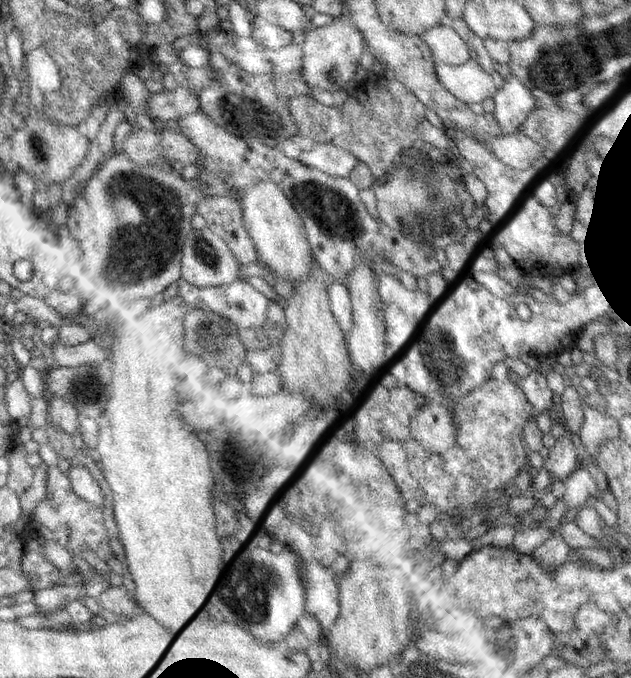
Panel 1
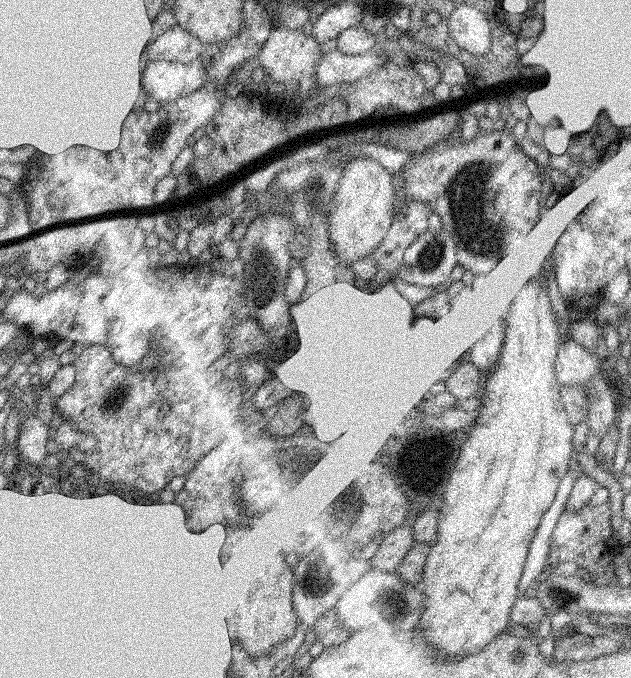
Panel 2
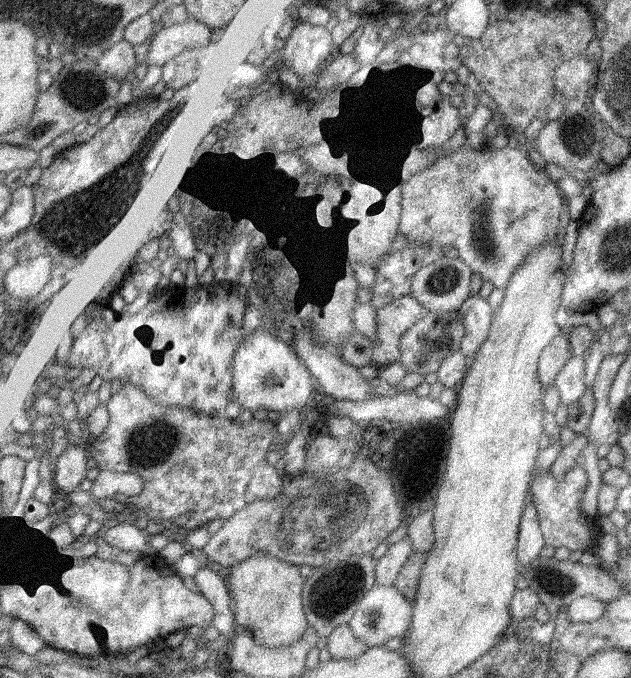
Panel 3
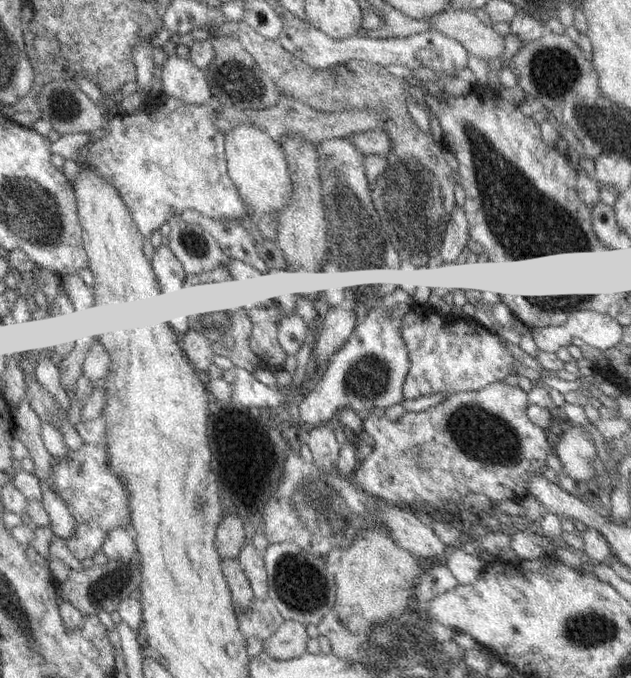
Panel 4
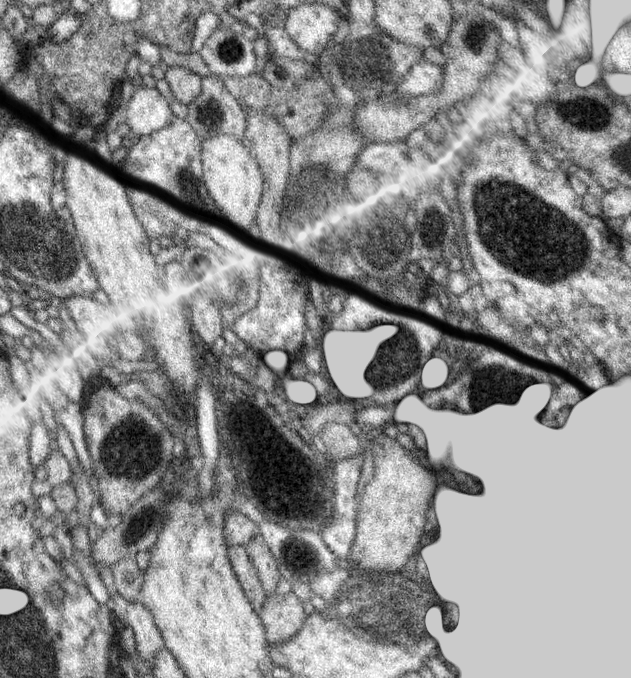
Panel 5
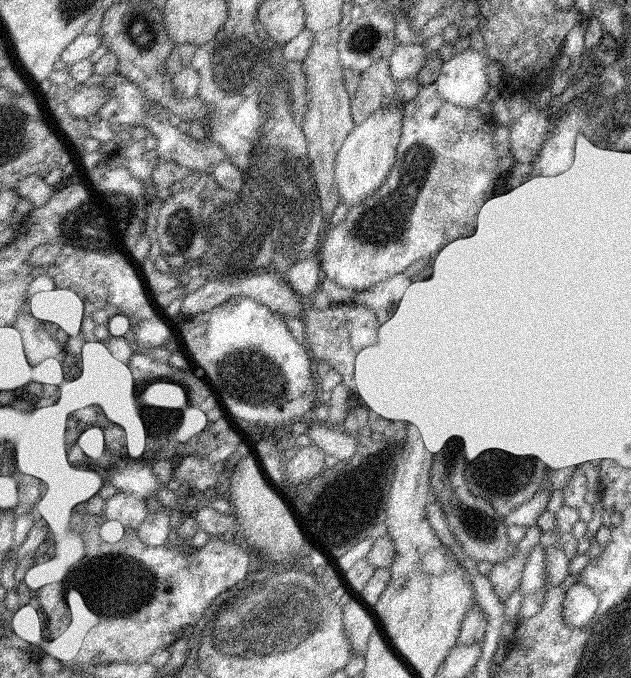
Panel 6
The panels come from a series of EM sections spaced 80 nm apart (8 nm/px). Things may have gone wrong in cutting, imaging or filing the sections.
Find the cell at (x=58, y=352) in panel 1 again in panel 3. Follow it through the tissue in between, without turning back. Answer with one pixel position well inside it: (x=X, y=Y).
(x=557, y=354)

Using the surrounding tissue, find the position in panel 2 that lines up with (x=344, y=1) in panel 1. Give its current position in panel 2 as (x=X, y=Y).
(x=278, y=16)

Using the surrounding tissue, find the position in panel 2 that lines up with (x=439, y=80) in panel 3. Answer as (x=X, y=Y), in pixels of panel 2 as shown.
(x=443, y=93)

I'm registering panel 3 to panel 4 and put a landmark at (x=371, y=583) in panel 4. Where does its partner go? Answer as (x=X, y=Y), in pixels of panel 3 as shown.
(x=270, y=590)

